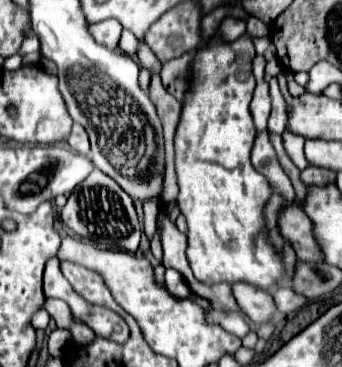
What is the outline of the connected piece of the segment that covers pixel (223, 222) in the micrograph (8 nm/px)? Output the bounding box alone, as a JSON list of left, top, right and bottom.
[175,34,285,292]

